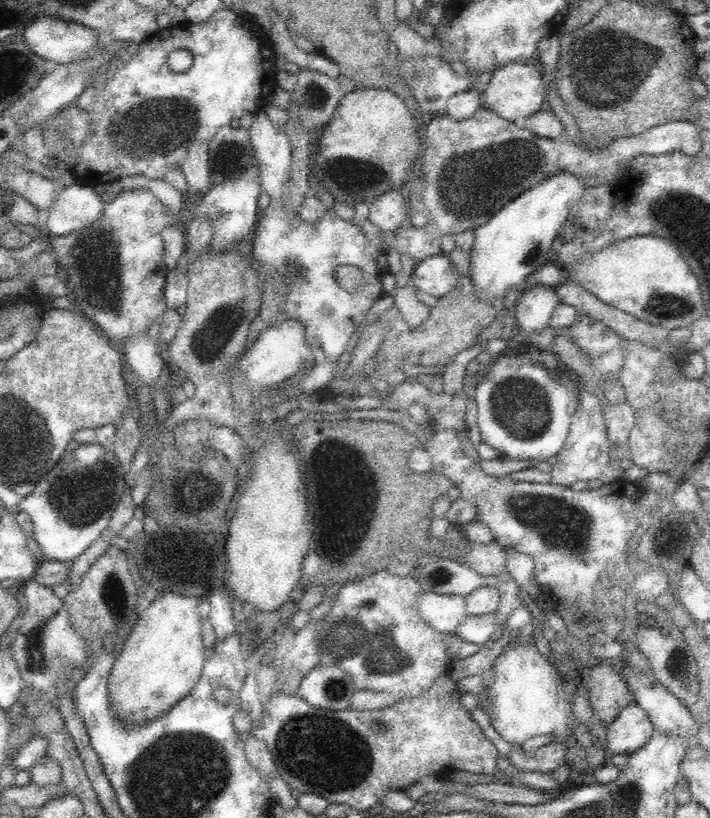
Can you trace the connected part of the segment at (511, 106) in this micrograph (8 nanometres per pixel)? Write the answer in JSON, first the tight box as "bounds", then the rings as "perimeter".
{"bounds":[482,63,545,123],"perimeter":[[[508,63],[496,67],[492,71],[487,89],[482,93],[482,106],[493,110],[500,118],[504,117],[511,123],[518,116],[527,118],[527,116],[538,112],[544,102],[545,89],[542,75],[542,69],[538,65],[527,63]]]}

